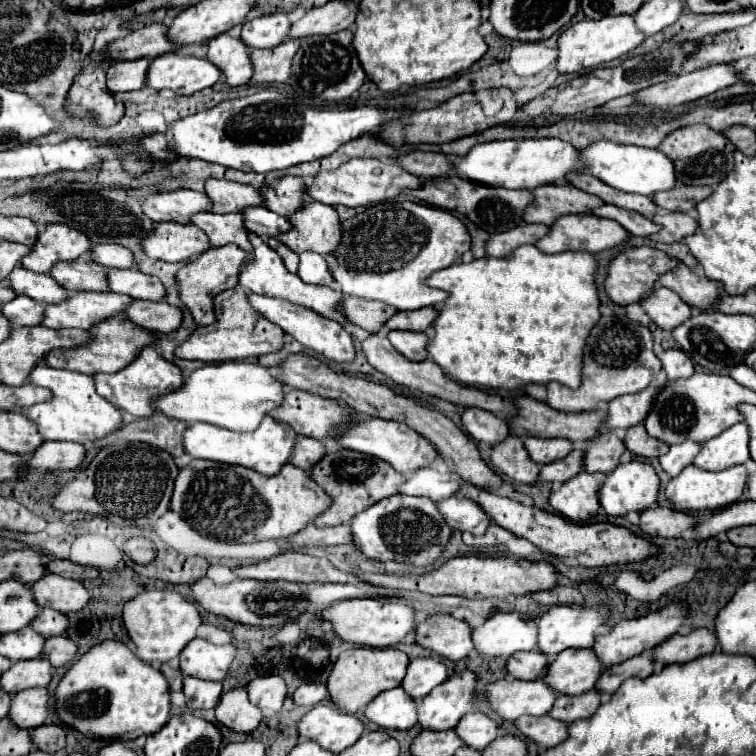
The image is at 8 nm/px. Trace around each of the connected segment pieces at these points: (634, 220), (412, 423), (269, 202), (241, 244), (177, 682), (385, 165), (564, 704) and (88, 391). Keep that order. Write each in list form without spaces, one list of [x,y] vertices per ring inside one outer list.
[[[602,204],[602,206],[594,208],[592,214],[602,216],[602,218],[610,218],[610,220],[616,220],[618,224],[622,224],[634,236],[648,236],[648,234],[654,234],[654,232],[660,230],[658,224],[652,224],[642,214],[630,212],[630,210],[624,210],[624,208],[616,208],[612,204]]]
[[[292,354],[278,368],[280,368],[278,380],[286,388],[306,390],[306,392],[318,394],[322,398],[344,400],[346,406],[354,408],[360,414],[376,416],[376,418],[384,418],[384,420],[396,420],[396,422],[402,422],[402,424],[410,426],[412,430],[416,430],[420,436],[424,436],[428,442],[432,442],[436,446],[436,452],[442,456],[442,460],[446,462],[450,472],[460,476],[464,482],[470,482],[470,484],[482,486],[482,488],[498,488],[502,484],[500,476],[496,476],[486,466],[486,462],[482,462],[474,440],[470,440],[452,420],[442,416],[438,410],[420,406],[412,398],[396,394],[394,390],[390,390],[384,384],[376,384],[372,380],[366,380],[366,378],[360,378],[360,376],[350,376],[350,374],[344,374],[344,372],[334,372],[322,360],[318,360],[314,356],[308,356],[308,354]]]
[[[280,176],[260,188],[262,202],[272,212],[288,216],[304,202],[304,182],[298,176]]]
[[[198,212],[190,218],[200,230],[206,232],[212,246],[224,246],[228,242],[236,244],[244,252],[252,252],[252,246],[246,238],[246,228],[240,220],[240,214],[214,214],[214,212]]]
[[[162,664],[160,666],[160,670],[162,670],[162,674],[166,676],[166,680],[168,680],[168,684],[170,684],[170,688],[172,690],[182,690],[182,680],[184,680],[184,674],[182,674],[182,670],[180,668],[176,668],[176,666],[172,666],[172,664]]]
[[[352,158],[330,172],[320,172],[314,176],[312,184],[306,186],[306,196],[316,202],[324,202],[330,206],[342,204],[342,206],[370,206],[376,202],[392,200],[400,194],[402,188],[420,188],[420,178],[404,172],[394,162],[382,162],[382,160],[362,160]]]
[[[590,690],[590,692],[578,694],[578,696],[562,694],[562,696],[558,696],[550,716],[556,720],[562,720],[562,722],[568,722],[568,724],[578,718],[590,718],[600,708],[602,700],[604,700],[604,694],[598,690]]]
[[[38,364],[36,368],[32,368],[28,376],[28,384],[42,386],[52,392],[52,398],[48,402],[20,408],[20,414],[38,426],[38,432],[44,440],[68,440],[68,442],[78,442],[78,444],[90,444],[94,440],[100,440],[116,432],[122,426],[120,410],[96,394],[92,378],[86,374]]]

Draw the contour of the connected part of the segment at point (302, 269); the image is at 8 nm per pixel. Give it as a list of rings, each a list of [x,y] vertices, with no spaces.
[[[302,252],[300,254],[298,276],[306,284],[322,284],[322,286],[336,288],[336,284],[332,284],[332,274],[328,272],[328,264],[326,264],[324,256],[320,256],[316,252]]]

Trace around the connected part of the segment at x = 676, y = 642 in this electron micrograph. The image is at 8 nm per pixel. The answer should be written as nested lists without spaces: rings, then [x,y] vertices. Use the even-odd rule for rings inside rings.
[[[694,628],[688,636],[676,634],[656,648],[654,656],[660,664],[682,664],[702,654],[710,654],[718,646],[718,638],[708,628]]]

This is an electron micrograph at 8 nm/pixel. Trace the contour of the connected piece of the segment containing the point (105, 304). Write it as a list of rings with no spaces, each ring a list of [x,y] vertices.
[[[74,292],[60,304],[48,304],[40,324],[48,328],[88,330],[98,320],[122,312],[130,302],[130,296],[116,292]]]

